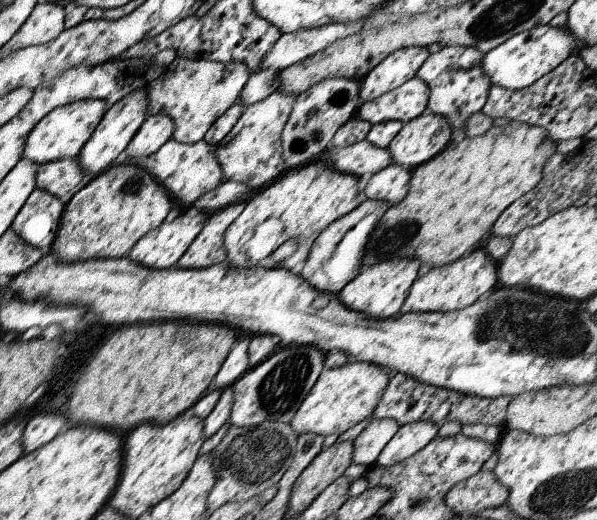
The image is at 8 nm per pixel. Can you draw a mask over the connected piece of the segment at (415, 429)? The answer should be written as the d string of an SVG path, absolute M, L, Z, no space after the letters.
M421 420L399 427L398 432L377 458L376 464L381 467L391 467L402 463L428 446L439 436L440 426Z

